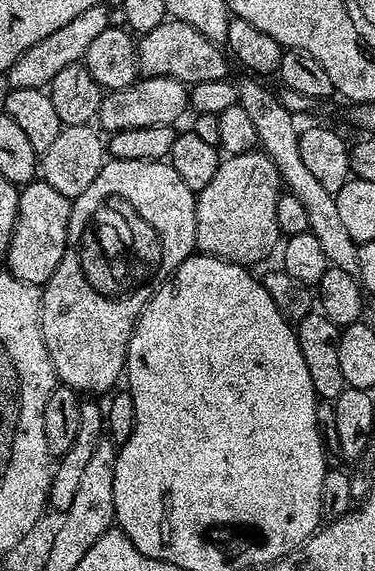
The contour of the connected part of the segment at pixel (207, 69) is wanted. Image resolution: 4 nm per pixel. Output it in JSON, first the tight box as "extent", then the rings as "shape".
{"extent":[136,18,230,86],"shape":[[[167,18],[155,30],[147,30],[136,41],[137,62],[145,76],[170,76],[186,86],[199,82],[224,80],[230,75],[230,57],[222,45],[211,42],[195,30],[195,26],[187,26],[187,22]]]}

